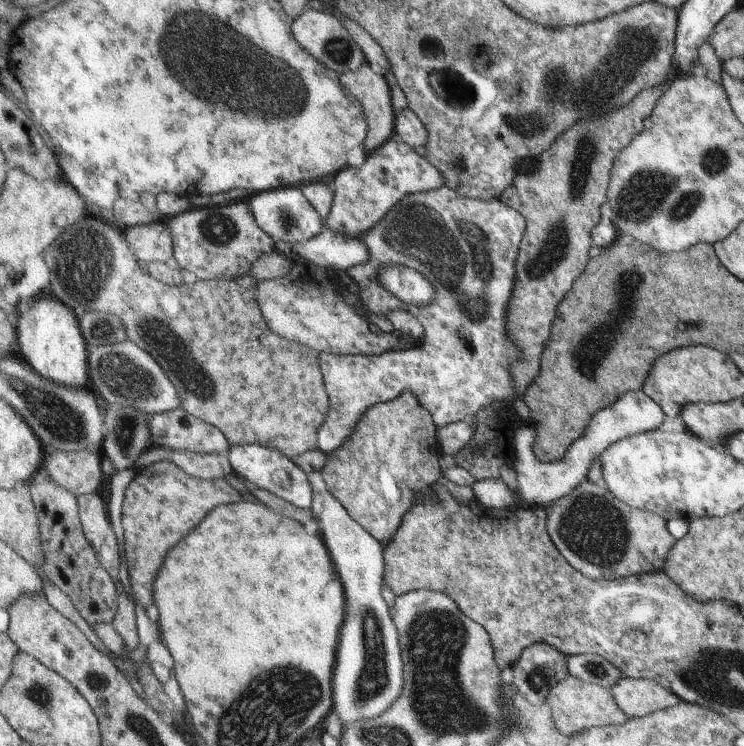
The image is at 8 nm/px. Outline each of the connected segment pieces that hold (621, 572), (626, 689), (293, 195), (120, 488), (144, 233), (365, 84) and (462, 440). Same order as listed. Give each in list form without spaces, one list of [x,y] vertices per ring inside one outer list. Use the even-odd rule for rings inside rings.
[[[587,478],[549,511],[547,528],[559,551],[576,570],[596,580],[662,571],[667,555],[675,546],[676,540],[668,528],[668,520],[627,505],[608,488]]]
[[[622,676],[610,691],[628,718],[645,717],[682,702],[671,689],[652,679]]]
[[[280,188],[256,194],[250,201],[250,208],[254,212],[256,222],[262,230],[271,233],[276,241],[280,239],[291,242],[293,245],[310,240],[325,230],[326,220],[322,220],[319,212],[309,203],[309,200],[298,188]],[[282,226],[282,228],[278,228]]]
[[[138,467],[128,470],[117,471],[111,479],[111,497],[109,503],[109,513],[111,521],[114,523],[116,534],[122,548],[122,555],[127,559],[127,545],[125,544],[125,526],[123,521],[123,508],[125,498],[132,482],[139,472]]]
[[[168,220],[129,227],[125,231],[129,245],[142,266],[166,263],[175,258],[175,237]]]
[[[370,65],[362,66],[358,71],[343,72],[339,79],[352,97],[363,104],[368,121],[364,149],[370,154],[382,147],[394,132],[394,112],[388,90],[390,82],[382,72],[376,74],[376,69]]]
[[[471,419],[459,420],[436,429],[436,436],[444,458],[454,458],[475,436]]]

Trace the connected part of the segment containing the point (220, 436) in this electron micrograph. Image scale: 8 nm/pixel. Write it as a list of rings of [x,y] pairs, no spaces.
[[[183,408],[152,415],[150,424],[155,446],[225,455],[233,447],[223,430]]]

